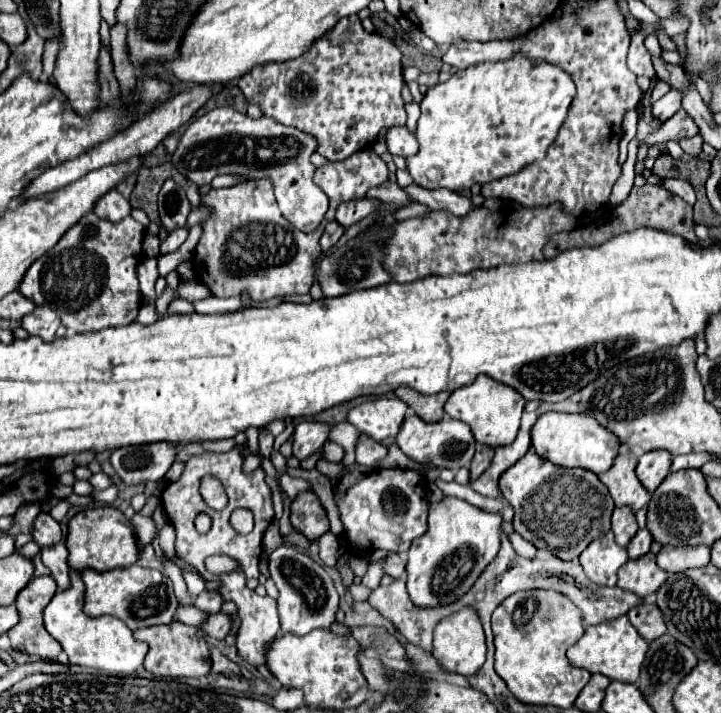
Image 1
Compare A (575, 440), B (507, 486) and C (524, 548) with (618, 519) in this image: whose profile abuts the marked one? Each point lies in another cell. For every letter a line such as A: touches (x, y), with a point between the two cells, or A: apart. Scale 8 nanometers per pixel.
A: apart
B: touches (610, 518)
C: apart

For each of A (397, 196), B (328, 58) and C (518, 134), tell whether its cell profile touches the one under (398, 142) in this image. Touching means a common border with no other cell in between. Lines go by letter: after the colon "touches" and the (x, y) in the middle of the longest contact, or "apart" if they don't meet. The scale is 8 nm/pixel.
A: apart
B: touches (396, 125)
C: touches (418, 146)

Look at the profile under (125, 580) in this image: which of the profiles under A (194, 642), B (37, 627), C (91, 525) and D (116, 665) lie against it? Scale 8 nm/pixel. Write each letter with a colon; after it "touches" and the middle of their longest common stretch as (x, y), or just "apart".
A: touches (154, 625)
B: apart
C: touches (106, 570)
D: touches (101, 615)

